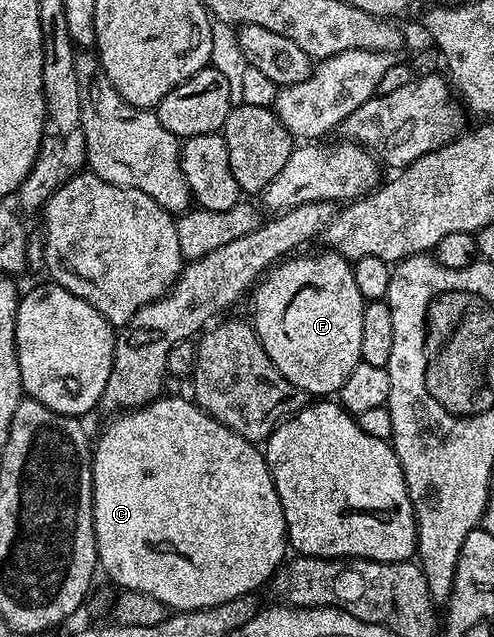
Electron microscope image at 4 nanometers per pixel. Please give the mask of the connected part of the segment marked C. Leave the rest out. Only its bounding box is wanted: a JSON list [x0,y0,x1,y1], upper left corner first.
[92,395,290,612]

